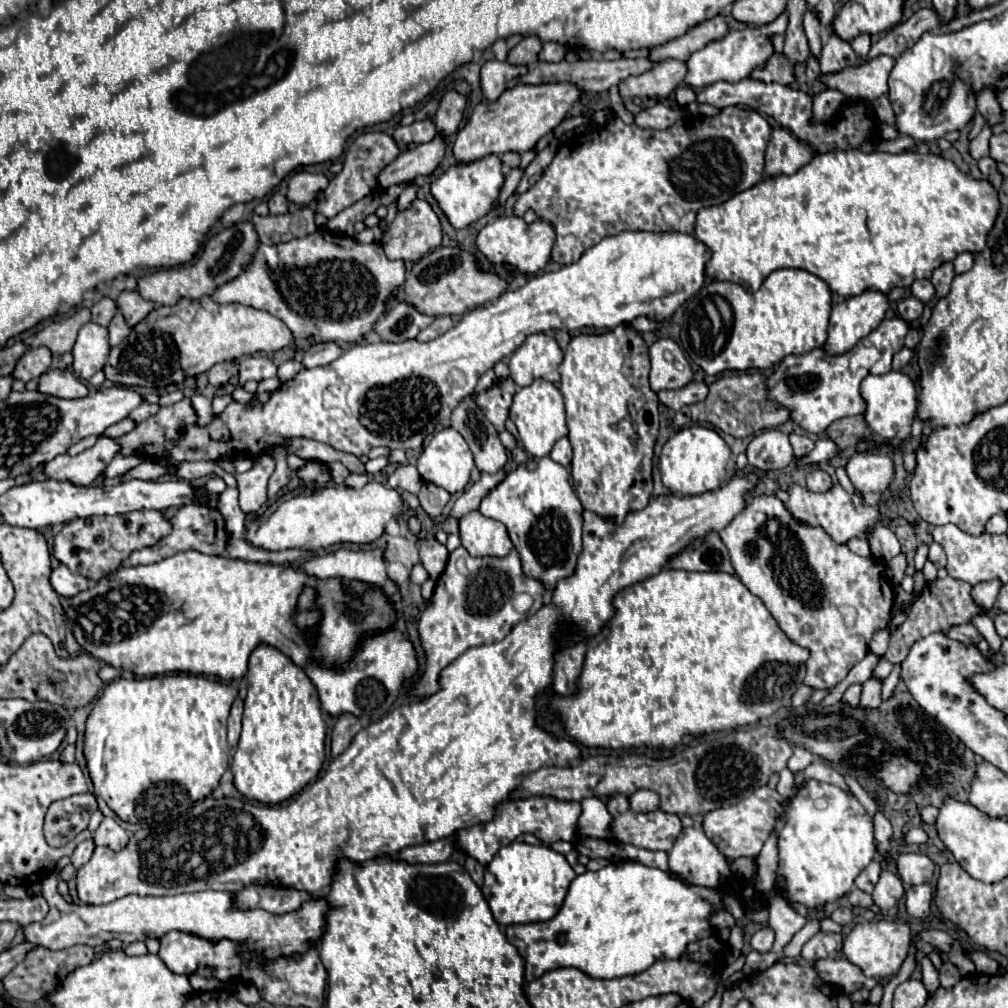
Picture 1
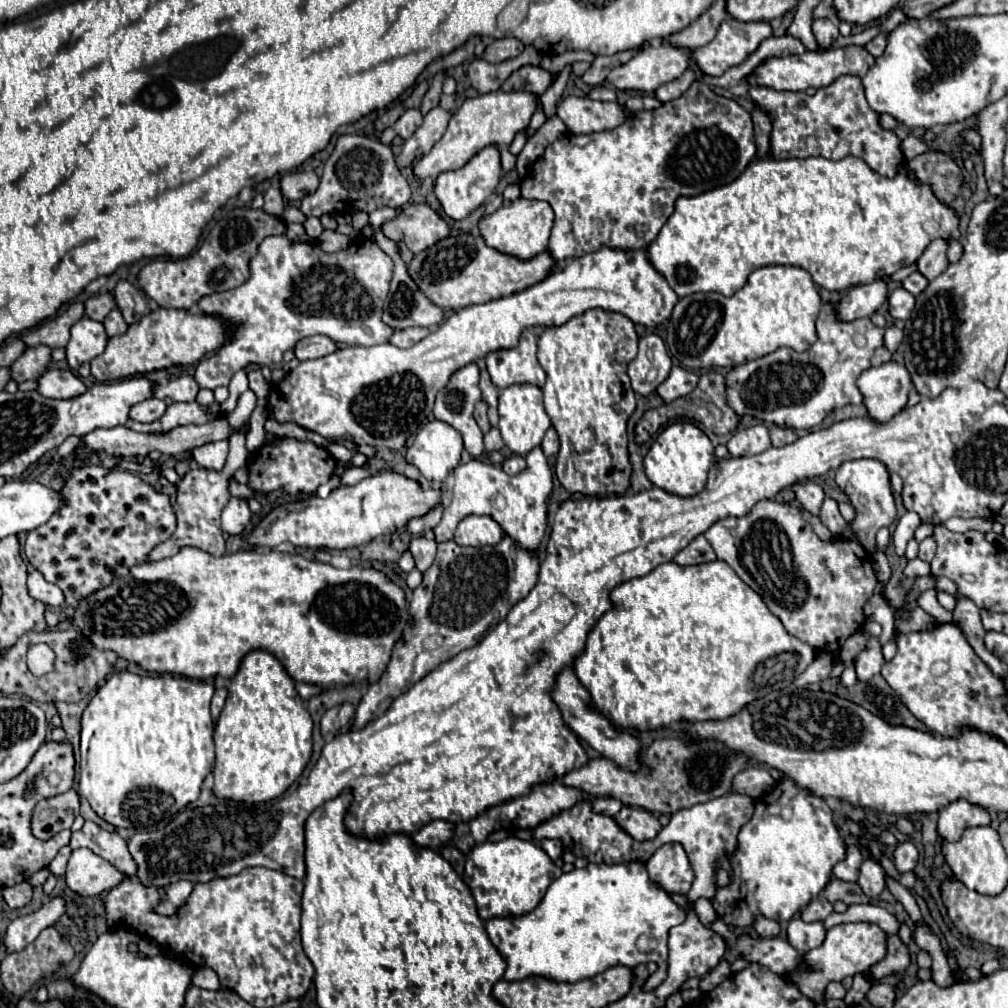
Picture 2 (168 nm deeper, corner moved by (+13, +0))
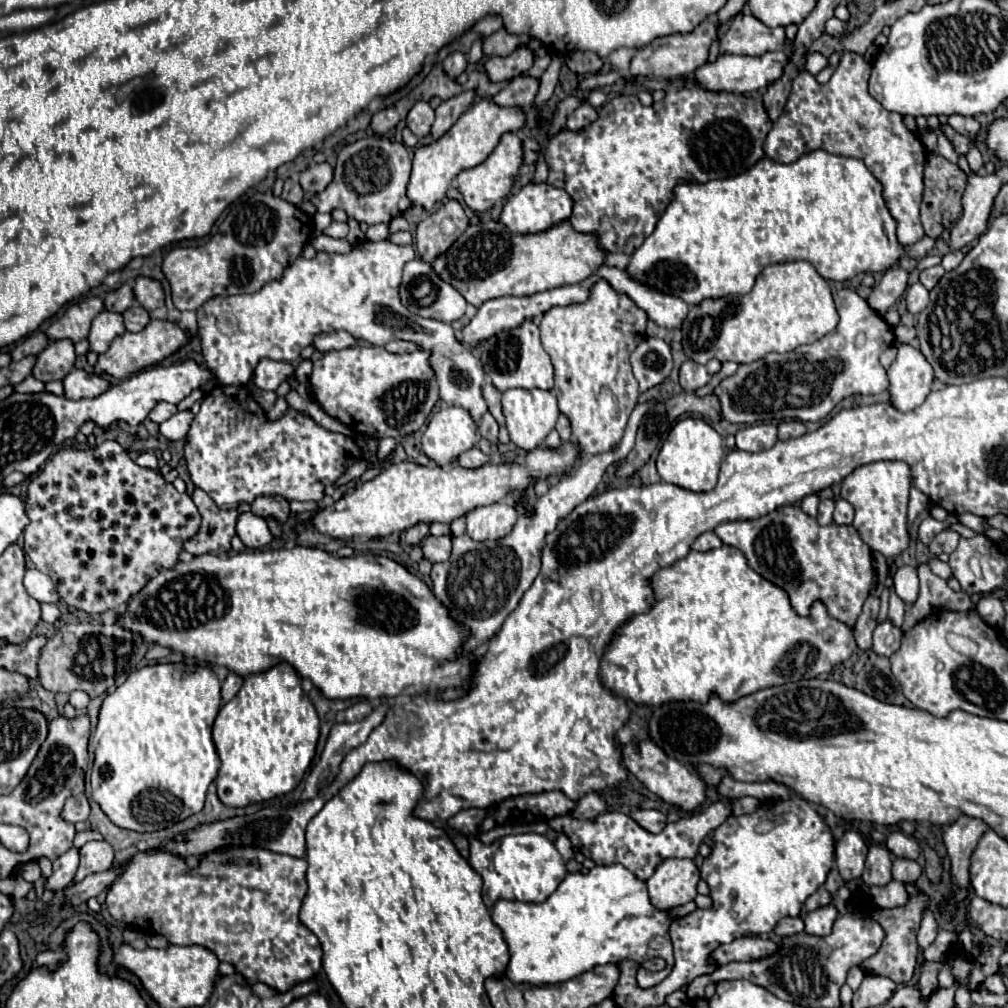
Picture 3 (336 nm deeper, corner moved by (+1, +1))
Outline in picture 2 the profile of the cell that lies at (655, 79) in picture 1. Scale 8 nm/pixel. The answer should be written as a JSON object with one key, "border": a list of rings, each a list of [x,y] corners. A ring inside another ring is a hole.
{"border":[[[669,45],[645,47],[631,61],[609,73],[609,83],[621,91],[655,93],[663,83],[669,83],[689,67],[689,51]]]}

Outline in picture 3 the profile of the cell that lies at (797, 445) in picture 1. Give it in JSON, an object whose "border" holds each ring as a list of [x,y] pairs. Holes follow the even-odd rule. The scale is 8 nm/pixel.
{"border":[[[791,420],[791,422],[783,422],[779,424],[779,440],[789,440],[789,438],[797,438],[805,434],[805,426],[799,420]]]}

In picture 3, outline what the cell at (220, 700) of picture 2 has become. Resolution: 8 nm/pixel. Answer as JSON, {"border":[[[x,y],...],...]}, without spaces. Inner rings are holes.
{"border":[[[231,672],[231,674],[223,680],[223,684],[221,684],[221,696],[223,696],[223,702],[229,702],[229,700],[239,692],[241,684],[243,684],[243,676]]]}

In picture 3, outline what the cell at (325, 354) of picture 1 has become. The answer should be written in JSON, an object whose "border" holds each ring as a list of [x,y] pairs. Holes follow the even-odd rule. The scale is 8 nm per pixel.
{"border":[[[345,330],[319,334],[319,336],[313,340],[313,346],[315,346],[319,352],[343,350],[343,348],[351,348],[351,346],[355,346],[355,344],[357,344],[357,340],[355,340],[351,334],[347,334]]]}

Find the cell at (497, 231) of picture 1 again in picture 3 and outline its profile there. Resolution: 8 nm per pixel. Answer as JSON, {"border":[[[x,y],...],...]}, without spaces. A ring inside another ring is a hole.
{"border":[[[529,182],[525,184],[519,194],[511,196],[501,212],[501,222],[515,234],[535,234],[559,224],[571,216],[573,200],[565,190],[559,190],[547,182]]]}

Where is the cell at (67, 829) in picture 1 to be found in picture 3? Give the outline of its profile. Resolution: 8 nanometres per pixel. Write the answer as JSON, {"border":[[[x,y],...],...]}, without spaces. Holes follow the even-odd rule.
{"border":[[[77,794],[65,802],[63,818],[69,822],[85,822],[89,818],[89,802],[85,794]]]}

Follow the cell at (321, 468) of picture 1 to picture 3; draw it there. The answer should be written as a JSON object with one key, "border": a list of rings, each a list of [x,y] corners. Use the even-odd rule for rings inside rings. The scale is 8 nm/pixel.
{"border":[[[249,386],[211,388],[185,436],[189,476],[221,510],[233,510],[244,502],[251,504],[259,496],[319,502],[323,488],[335,484],[361,458],[361,448],[353,438],[325,430],[305,412],[289,408],[279,420],[267,420]]]}

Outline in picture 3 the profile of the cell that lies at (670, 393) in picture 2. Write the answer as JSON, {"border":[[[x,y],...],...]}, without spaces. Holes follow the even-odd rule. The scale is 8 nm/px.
{"border":[[[715,358],[707,364],[697,364],[687,360],[679,370],[679,382],[683,390],[697,390],[705,386],[713,378],[713,374],[717,374],[719,370],[721,370],[721,362],[715,362]]]}

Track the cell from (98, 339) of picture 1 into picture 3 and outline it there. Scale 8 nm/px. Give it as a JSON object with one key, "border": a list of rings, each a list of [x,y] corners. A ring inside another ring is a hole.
{"border":[[[103,310],[95,316],[93,324],[91,324],[91,332],[89,332],[89,342],[91,342],[91,350],[101,354],[105,352],[111,342],[125,332],[125,326],[123,326],[123,316],[121,314],[115,314],[115,312],[109,312],[109,310]]]}

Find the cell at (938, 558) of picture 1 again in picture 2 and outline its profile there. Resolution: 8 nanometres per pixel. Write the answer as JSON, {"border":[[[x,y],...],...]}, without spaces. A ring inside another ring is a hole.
{"border":[[[927,537],[927,539],[923,539],[921,543],[919,543],[919,559],[923,559],[923,561],[931,561],[933,557],[935,557],[935,541],[931,539],[931,537]]]}

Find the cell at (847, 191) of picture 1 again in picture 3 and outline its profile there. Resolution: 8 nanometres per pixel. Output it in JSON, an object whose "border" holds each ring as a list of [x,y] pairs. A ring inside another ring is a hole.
{"border":[[[825,150],[803,154],[791,164],[761,158],[753,168],[733,178],[675,186],[675,196],[661,214],[653,234],[635,248],[625,270],[639,284],[683,298],[687,304],[729,294],[747,294],[761,270],[777,262],[807,260],[825,280],[841,282],[859,272],[881,272],[893,266],[903,256],[895,228],[897,222],[883,202],[881,184],[861,160],[835,156]]]}

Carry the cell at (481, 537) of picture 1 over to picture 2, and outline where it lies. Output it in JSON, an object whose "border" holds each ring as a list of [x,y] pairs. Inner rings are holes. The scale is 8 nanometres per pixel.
{"border":[[[469,515],[459,523],[455,531],[455,543],[463,547],[497,545],[501,539],[503,539],[501,527],[487,515]]]}

